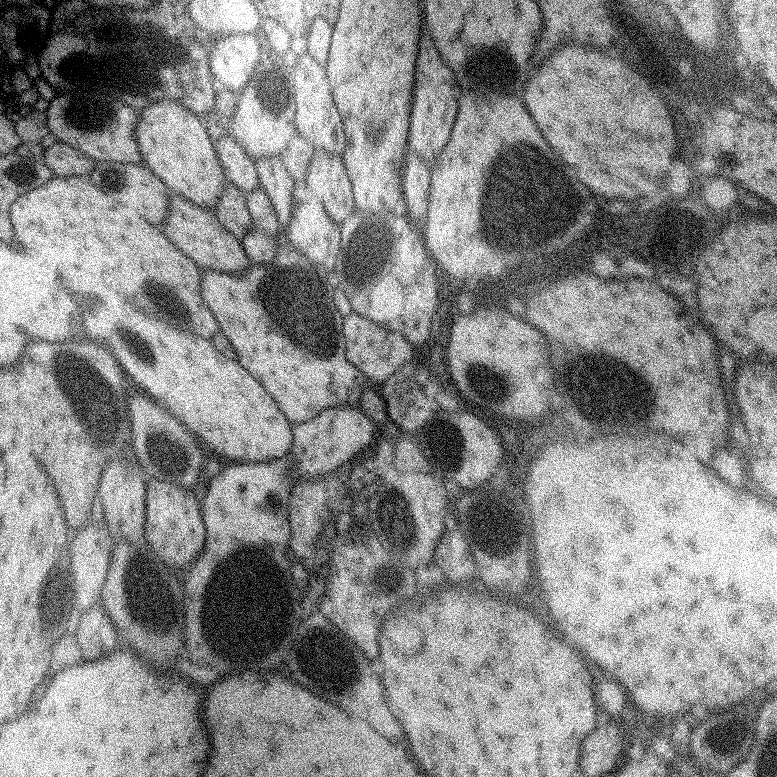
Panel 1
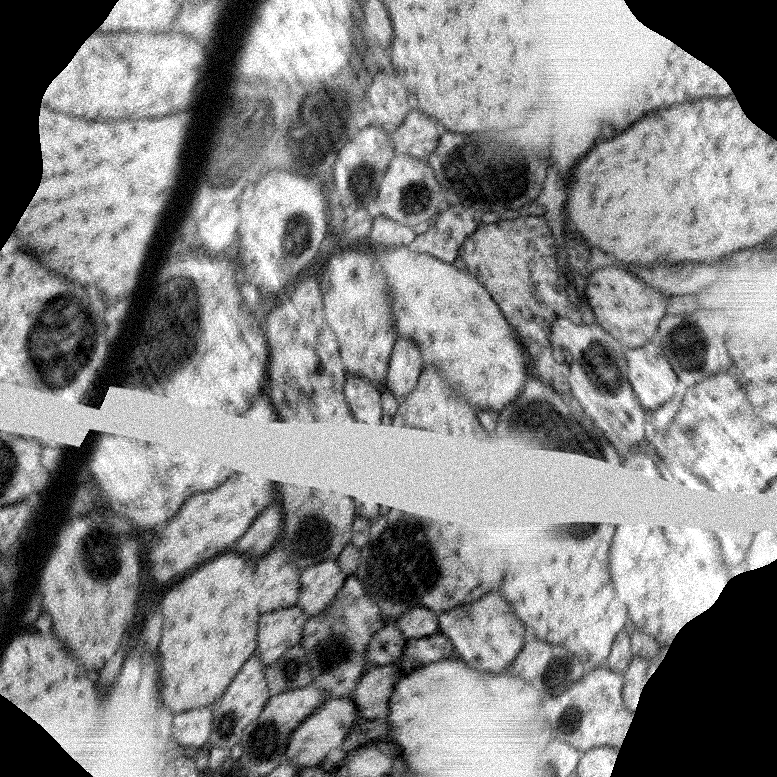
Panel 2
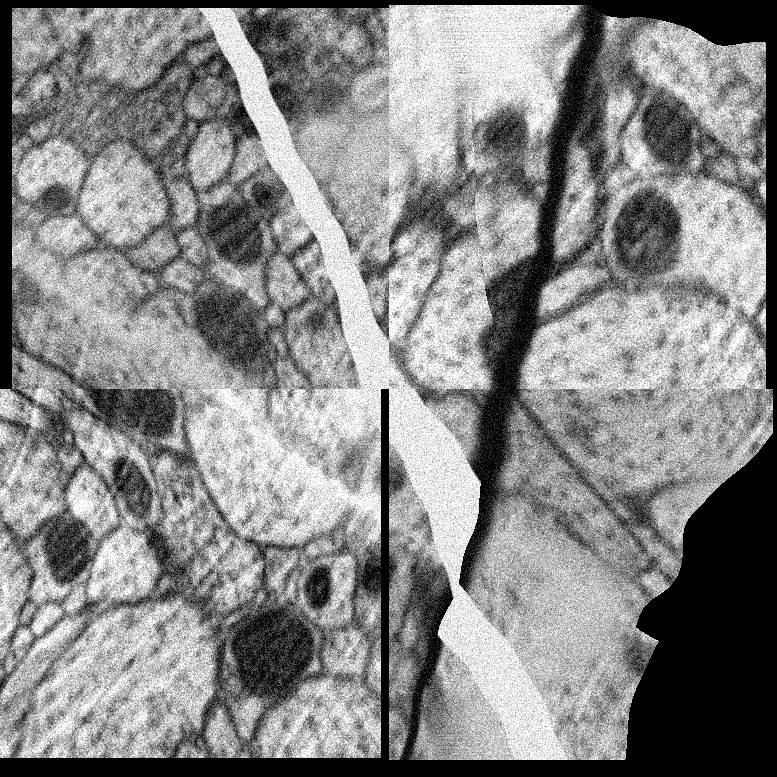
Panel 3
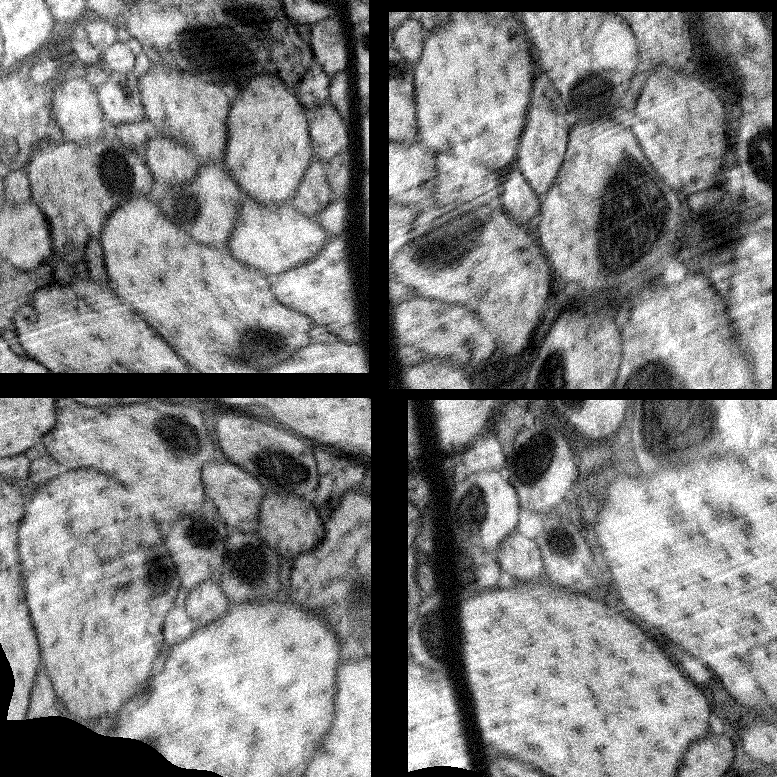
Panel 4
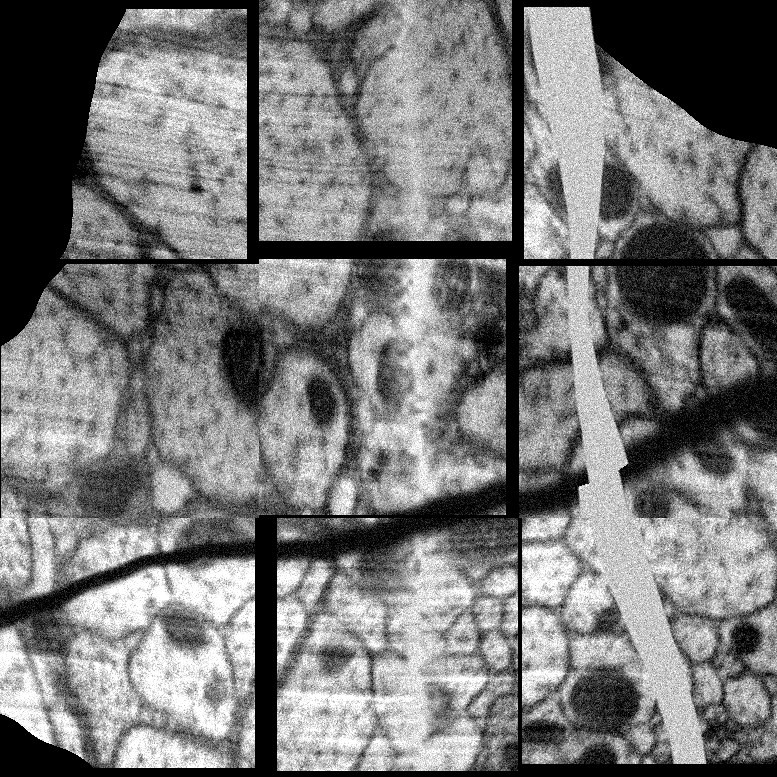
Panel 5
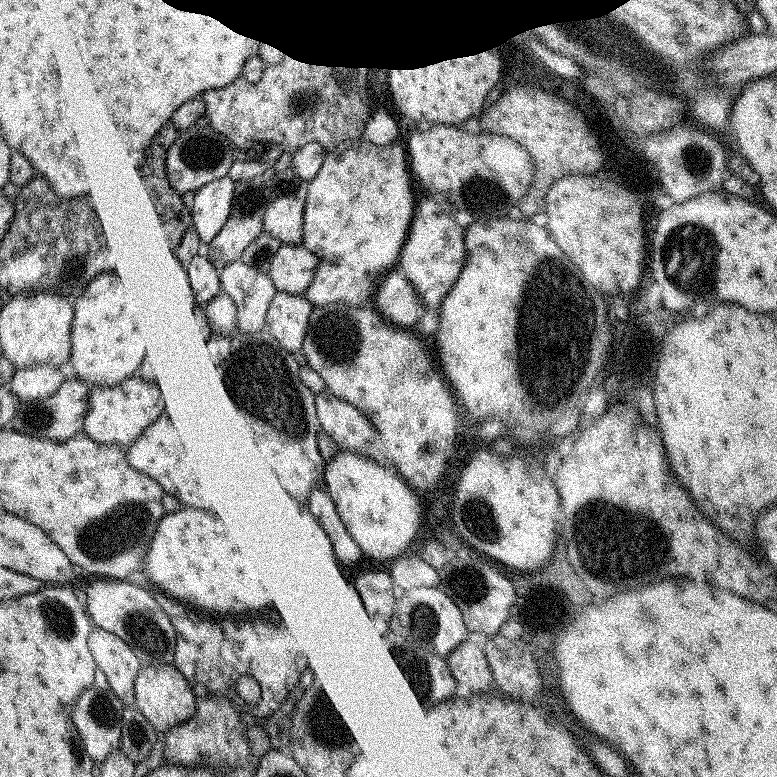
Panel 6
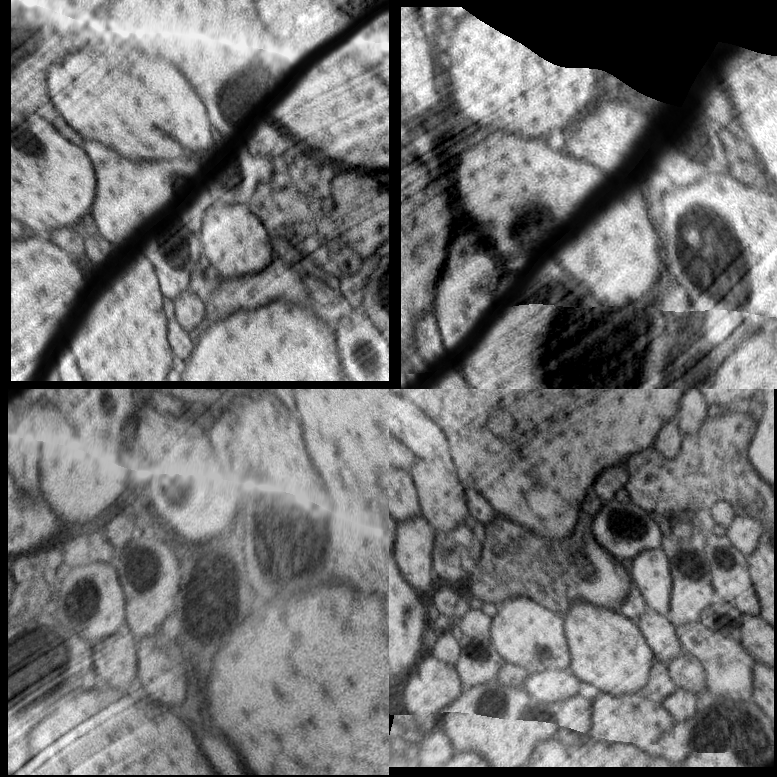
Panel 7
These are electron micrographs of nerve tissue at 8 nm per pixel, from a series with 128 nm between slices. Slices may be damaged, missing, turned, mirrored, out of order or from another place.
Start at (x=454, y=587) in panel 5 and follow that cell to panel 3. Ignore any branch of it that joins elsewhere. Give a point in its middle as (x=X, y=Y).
(x=286, y=287)

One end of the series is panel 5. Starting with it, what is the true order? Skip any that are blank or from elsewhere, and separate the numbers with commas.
5, 1, 4, 6, 7, 2, 3

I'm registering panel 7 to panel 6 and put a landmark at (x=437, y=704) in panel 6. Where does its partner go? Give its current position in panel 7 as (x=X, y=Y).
(x=66, y=694)

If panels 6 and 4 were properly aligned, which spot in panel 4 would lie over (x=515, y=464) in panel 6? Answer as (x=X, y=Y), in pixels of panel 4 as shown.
(x=595, y=325)

